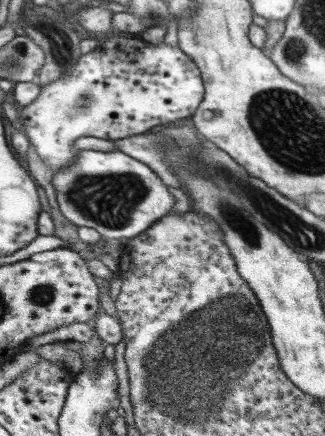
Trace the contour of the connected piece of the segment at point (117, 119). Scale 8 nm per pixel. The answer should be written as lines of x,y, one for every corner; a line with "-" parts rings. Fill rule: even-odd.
136,35
132,38
113,37
106,39
106,41
100,41
100,45
90,53
82,54
76,62
68,64
65,72
63,72
63,76
59,76
56,81
51,82
50,84
41,85
41,93
37,100
32,102
32,104
19,107
20,121
25,126
27,130
26,136
29,138
29,142
34,145
34,148
36,148
37,154
52,168
52,170
57,171
62,167
75,163
75,156
78,155
79,151
73,147
73,144
77,138
91,136
94,138
113,141
142,134
146,132
146,130
150,130
152,126
158,126
159,124
166,124
180,119
188,119
199,110
200,104
203,102
205,95
206,83
203,80
198,65
183,51
183,49
180,49
178,45
166,45
163,41
158,45
154,45
148,41
144,41
140,37
136,37

